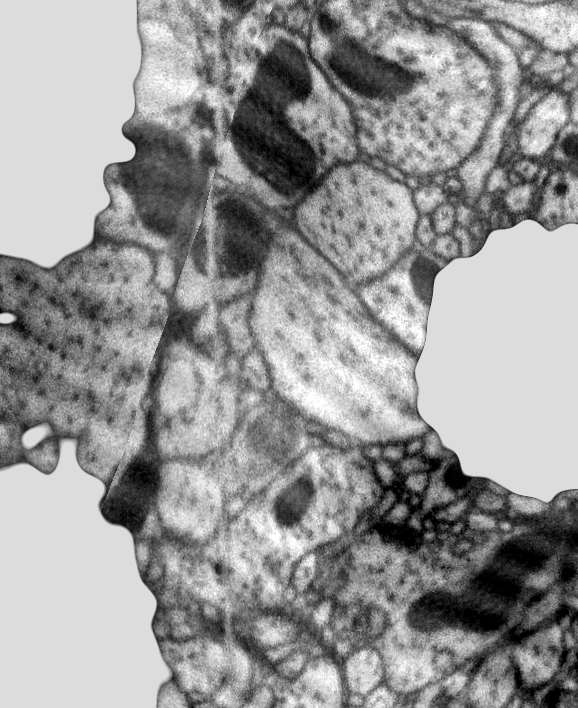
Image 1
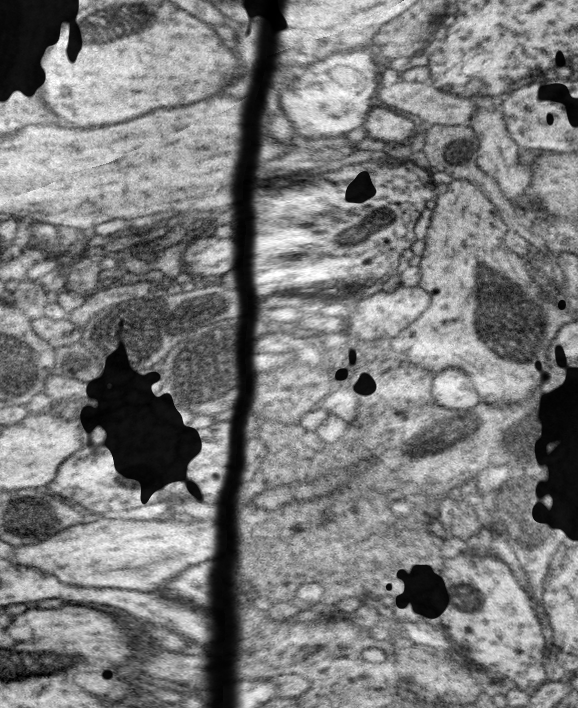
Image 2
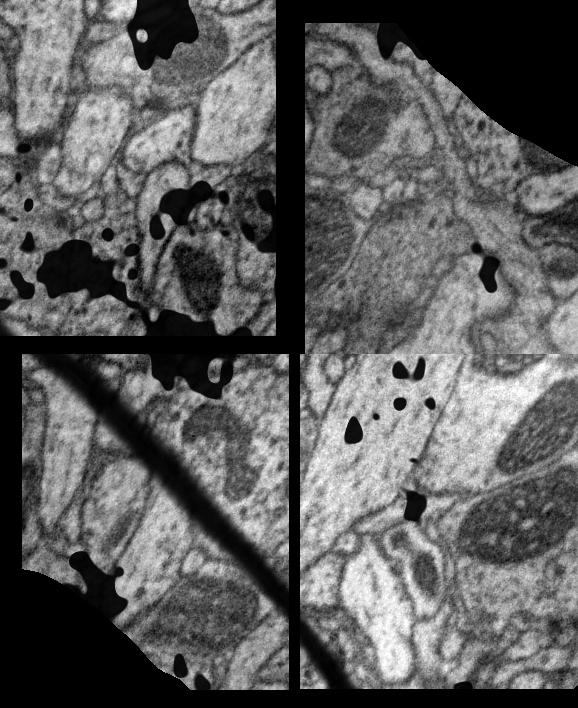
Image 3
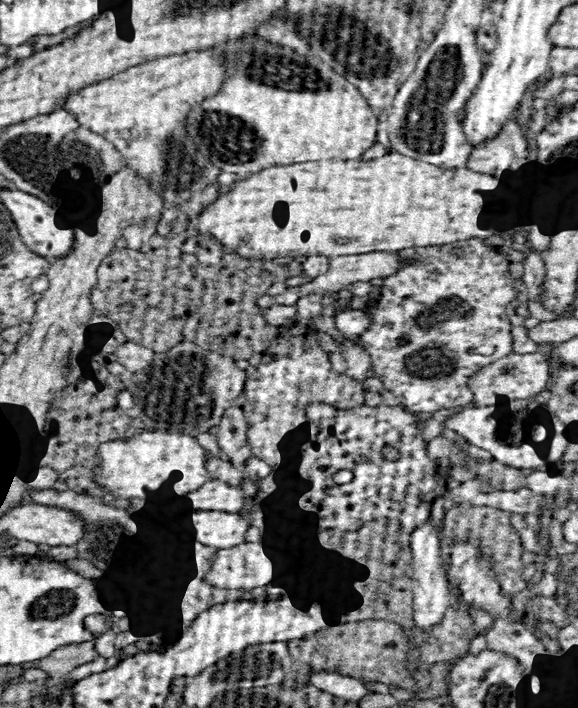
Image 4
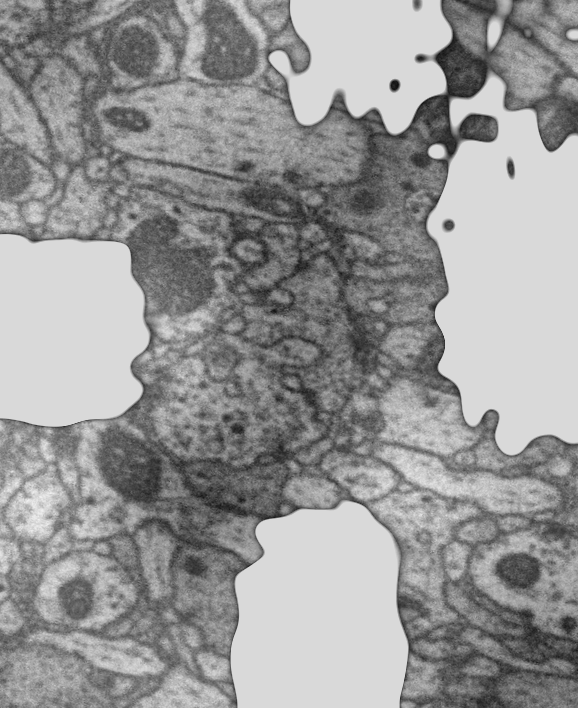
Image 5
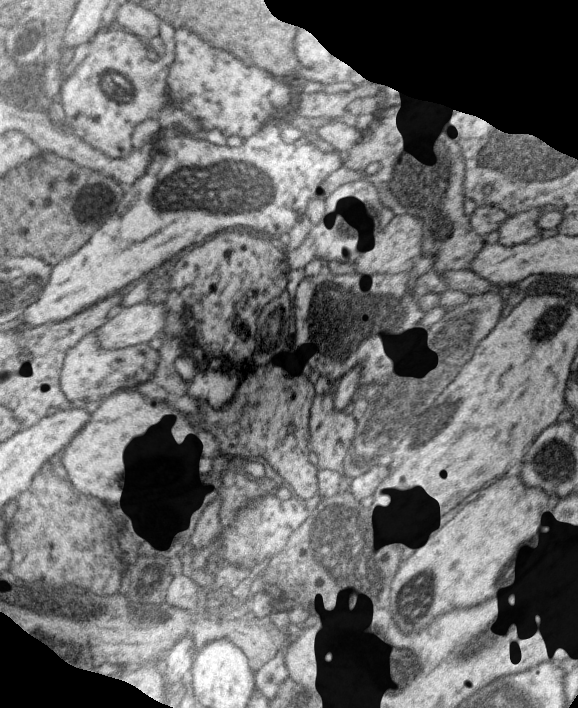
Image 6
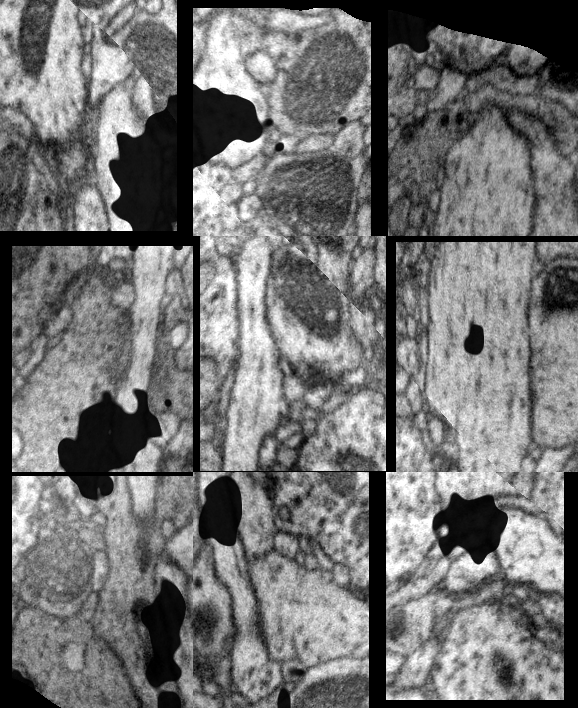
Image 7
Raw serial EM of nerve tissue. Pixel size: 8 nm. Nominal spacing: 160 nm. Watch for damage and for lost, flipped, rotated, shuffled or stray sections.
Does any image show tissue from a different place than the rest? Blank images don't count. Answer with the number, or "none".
1

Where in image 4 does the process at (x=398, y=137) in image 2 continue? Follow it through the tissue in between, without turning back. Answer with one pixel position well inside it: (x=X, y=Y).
(x=507, y=157)

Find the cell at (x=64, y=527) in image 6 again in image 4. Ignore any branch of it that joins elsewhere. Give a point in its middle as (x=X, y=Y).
(x=83, y=416)

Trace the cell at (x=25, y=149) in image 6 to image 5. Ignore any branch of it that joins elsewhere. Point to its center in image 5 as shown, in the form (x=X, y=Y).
(x=212, y=667)

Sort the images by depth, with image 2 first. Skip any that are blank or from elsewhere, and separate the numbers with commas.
2, 7, 3, 4, 5, 6

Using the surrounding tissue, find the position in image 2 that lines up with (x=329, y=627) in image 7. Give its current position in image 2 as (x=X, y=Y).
(x=472, y=209)

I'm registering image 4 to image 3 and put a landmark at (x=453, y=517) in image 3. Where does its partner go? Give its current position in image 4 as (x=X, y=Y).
(x=372, y=93)

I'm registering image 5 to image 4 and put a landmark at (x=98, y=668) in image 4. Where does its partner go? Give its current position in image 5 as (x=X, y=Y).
(x=477, y=635)

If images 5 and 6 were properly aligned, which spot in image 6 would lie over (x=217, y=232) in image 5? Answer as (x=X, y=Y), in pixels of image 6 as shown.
(x=360, y=391)

